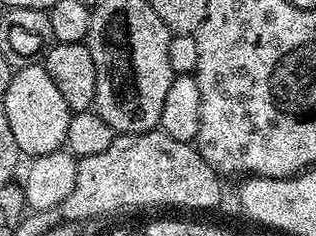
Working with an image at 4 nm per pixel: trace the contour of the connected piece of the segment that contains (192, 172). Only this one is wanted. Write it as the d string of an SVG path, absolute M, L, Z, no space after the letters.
M159 130L117 135L116 140L110 142L110 147L102 150L102 154L79 157L74 190L70 190L70 194L74 191L78 196L92 194L86 182L96 182L96 198L108 198L109 214L118 213L119 208L160 208L163 204L172 208L212 208L220 200L218 173L205 162L202 154L192 144L178 142Z

